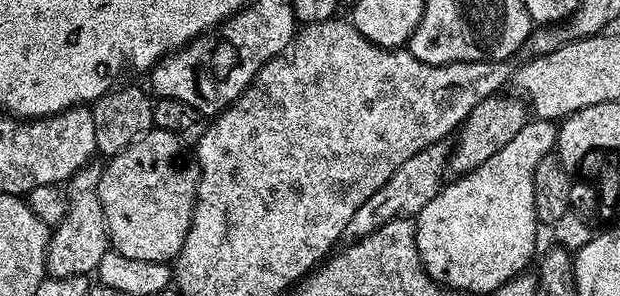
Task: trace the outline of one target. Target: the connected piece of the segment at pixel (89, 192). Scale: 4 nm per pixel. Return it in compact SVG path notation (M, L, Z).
M92 161L71 176L65 184L67 213L51 232L47 246L47 273L50 278L90 276L101 265L101 257L109 250L107 222L99 200L99 182L103 167Z

